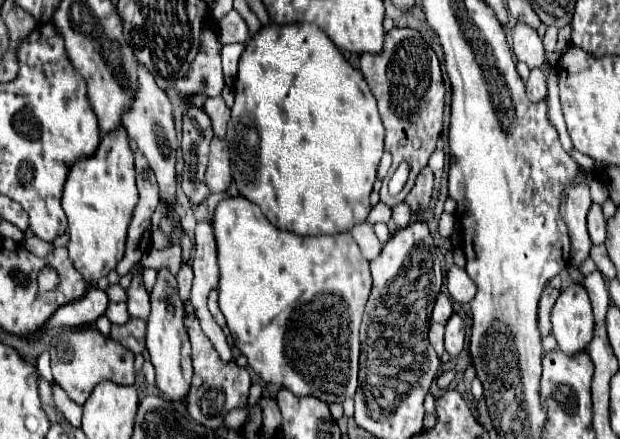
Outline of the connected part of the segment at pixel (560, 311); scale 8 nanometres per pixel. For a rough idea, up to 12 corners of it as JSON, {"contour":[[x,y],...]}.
{"contour":[[580,284],[562,290],[552,334],[564,354],[586,350],[594,332],[590,298]]}

